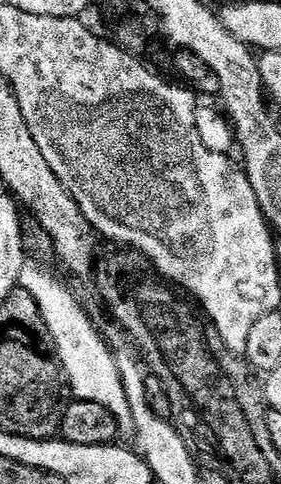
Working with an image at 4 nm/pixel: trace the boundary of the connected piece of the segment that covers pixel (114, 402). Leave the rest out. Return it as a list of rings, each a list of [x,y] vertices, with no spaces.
[[[26,263],[23,267],[20,288],[25,289],[27,295],[31,295],[31,299],[35,299],[35,303],[39,303],[39,311],[43,315],[43,319],[49,328],[49,334],[55,342],[57,358],[61,360],[65,374],[69,376],[69,387],[72,396],[79,401],[90,401],[107,407],[107,411],[111,411],[111,415],[115,415],[118,430],[122,434],[132,434],[133,416],[131,415],[131,407],[127,403],[127,391],[123,391],[123,383],[117,370],[117,358],[114,352],[110,352],[108,347],[105,346],[104,341],[97,334],[96,327],[93,326],[88,315],[81,310],[72,293],[59,280],[53,278],[47,270],[40,269],[39,266],[33,265],[33,263]]]

